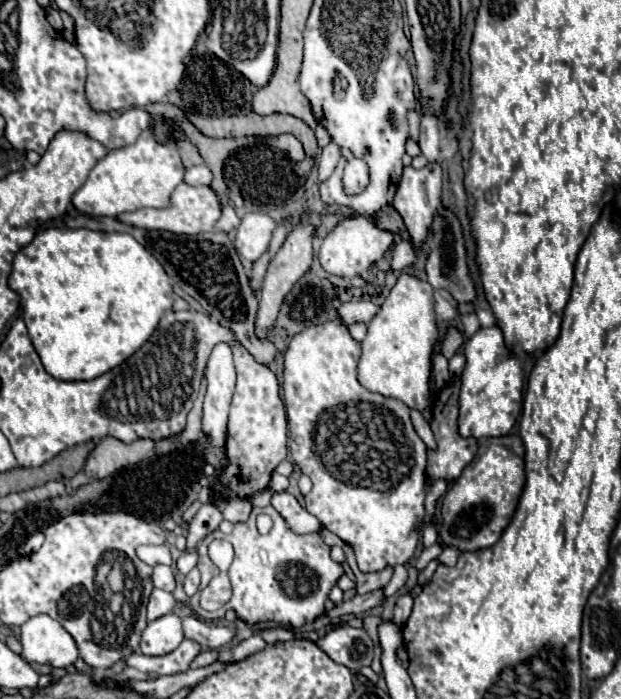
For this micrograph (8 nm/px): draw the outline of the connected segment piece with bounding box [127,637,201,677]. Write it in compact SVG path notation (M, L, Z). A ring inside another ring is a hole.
M187 637L181 641L181 645L163 657L149 657L149 655L139 655L133 653L127 657L127 665L135 667L147 675L173 675L173 673L183 673L191 667L191 661L201 653L201 645L197 641L189 641Z

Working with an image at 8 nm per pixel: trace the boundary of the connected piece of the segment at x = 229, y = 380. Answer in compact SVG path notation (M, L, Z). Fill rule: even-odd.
M217 343L211 351L209 361L207 361L207 393L205 393L205 403L203 403L203 433L217 447L223 447L223 443L225 443L227 415L229 415L233 389L235 389L235 367L233 367L231 345Z

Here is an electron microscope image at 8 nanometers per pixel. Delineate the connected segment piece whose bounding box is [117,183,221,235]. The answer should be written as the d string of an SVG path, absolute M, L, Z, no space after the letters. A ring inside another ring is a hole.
M181 183L173 191L173 197L169 197L169 201L171 203L165 209L139 209L133 213L121 213L117 215L117 219L121 223L127 223L139 229L149 229L149 231L159 229L159 231L169 231L177 235L195 235L203 231L213 231L215 221L221 217L221 205L211 187L191 187L187 183Z

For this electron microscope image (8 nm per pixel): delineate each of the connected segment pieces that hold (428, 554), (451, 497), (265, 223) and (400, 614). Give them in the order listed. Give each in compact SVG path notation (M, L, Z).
M438 542L433 544L431 547L424 549L415 563L416 568L418 570L424 569L428 565L428 563L431 560L437 558L441 552L442 547Z
M515 433L489 437L481 441L479 453L463 469L461 477L451 483L441 501L439 537L443 545L453 545L461 551L477 551L491 547L509 525L521 491L525 485L525 447Z
M245 213L233 239L237 253L247 261L259 259L269 247L275 225L277 223L265 213Z
M411 595L399 597L394 607L393 623L397 627L403 627L405 621L409 619L409 615L411 615L411 609L413 609L413 597Z

